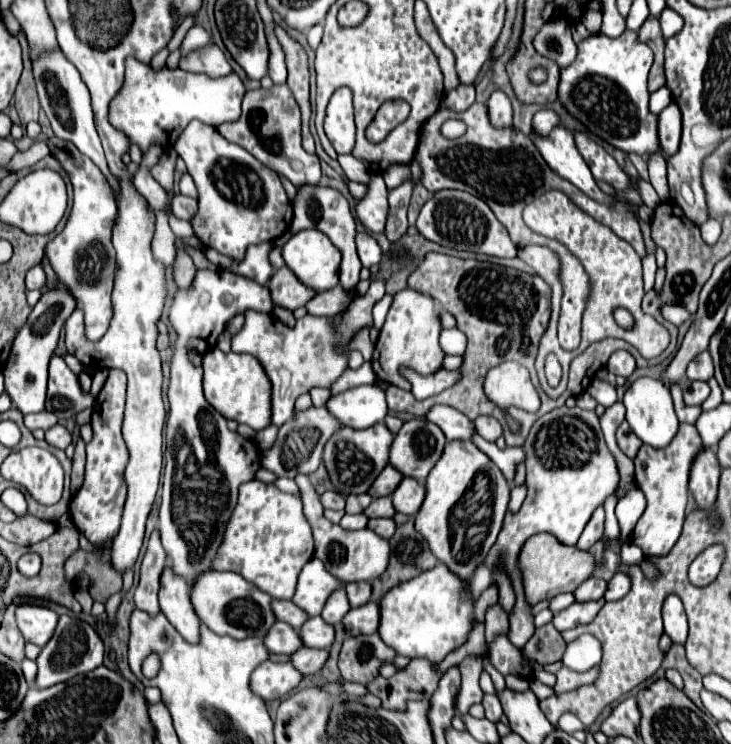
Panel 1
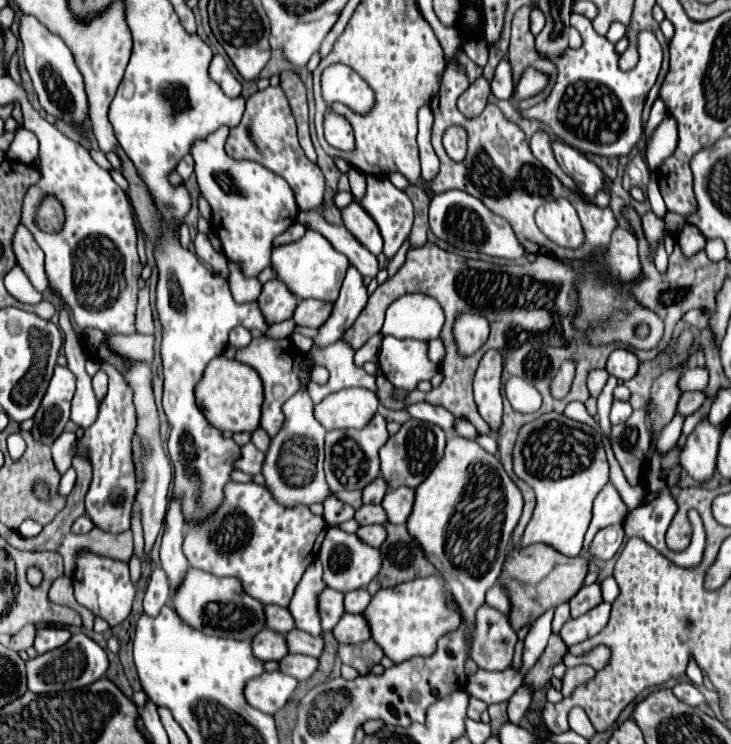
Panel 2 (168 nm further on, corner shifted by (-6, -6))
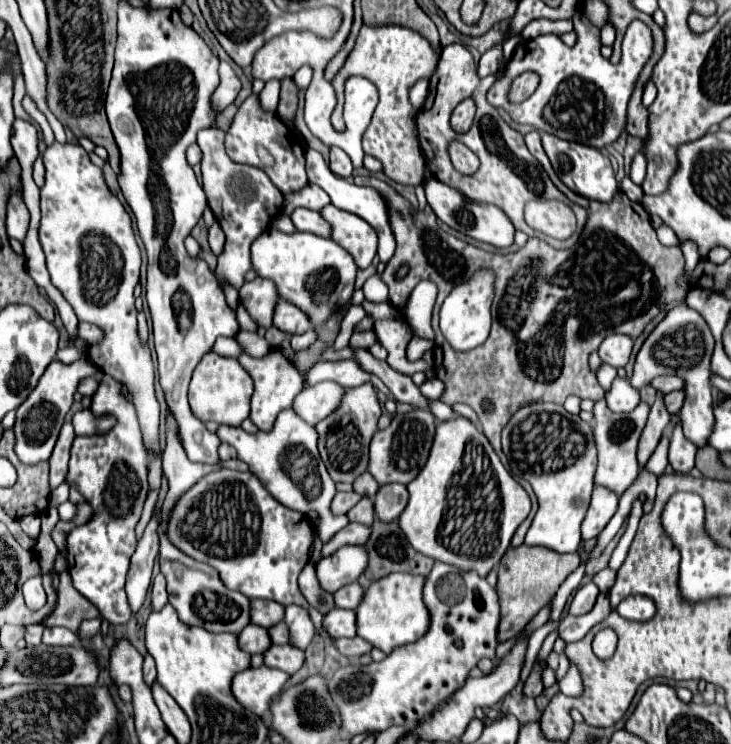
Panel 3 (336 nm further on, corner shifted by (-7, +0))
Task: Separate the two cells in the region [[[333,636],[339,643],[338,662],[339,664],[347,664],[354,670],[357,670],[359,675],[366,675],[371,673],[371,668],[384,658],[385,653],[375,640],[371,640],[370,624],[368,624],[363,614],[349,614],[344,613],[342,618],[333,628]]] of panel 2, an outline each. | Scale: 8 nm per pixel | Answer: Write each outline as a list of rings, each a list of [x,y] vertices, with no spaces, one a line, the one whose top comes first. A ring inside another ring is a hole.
[[[344,613],[333,628],[333,636],[339,645],[361,644],[371,639],[370,624],[363,614]]]
[[[366,640],[361,644],[355,645],[339,645],[338,662],[339,664],[347,664],[354,670],[357,670],[359,675],[371,673],[371,668],[384,658],[385,653],[375,640]]]

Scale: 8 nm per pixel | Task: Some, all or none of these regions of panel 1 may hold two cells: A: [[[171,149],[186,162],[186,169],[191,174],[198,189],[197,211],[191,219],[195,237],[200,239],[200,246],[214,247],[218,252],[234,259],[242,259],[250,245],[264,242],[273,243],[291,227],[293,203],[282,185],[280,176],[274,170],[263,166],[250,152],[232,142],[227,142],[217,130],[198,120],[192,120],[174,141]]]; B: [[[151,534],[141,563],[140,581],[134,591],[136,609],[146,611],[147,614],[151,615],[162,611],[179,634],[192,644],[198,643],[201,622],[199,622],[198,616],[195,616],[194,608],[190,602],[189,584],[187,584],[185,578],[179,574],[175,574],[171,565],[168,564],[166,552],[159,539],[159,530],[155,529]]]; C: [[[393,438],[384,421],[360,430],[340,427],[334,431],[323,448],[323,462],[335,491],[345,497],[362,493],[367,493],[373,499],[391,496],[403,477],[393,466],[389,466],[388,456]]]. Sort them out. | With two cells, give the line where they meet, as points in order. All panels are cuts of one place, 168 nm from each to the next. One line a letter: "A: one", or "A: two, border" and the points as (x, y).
A: one
B: two, border (168, 564), (159, 575), (158, 604), (160, 610)
C: two, border (388, 465), (377, 474), (367, 493)

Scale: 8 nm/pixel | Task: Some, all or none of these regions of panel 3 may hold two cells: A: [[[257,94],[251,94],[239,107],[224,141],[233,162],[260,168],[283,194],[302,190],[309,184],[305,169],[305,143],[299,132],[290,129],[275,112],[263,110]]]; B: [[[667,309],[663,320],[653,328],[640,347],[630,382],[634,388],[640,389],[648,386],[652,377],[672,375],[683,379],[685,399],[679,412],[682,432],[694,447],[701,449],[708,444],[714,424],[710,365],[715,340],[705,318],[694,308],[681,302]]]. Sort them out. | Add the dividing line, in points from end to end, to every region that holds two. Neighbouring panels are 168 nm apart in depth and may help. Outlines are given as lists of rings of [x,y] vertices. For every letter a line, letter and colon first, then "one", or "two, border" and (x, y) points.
A: one
B: one

